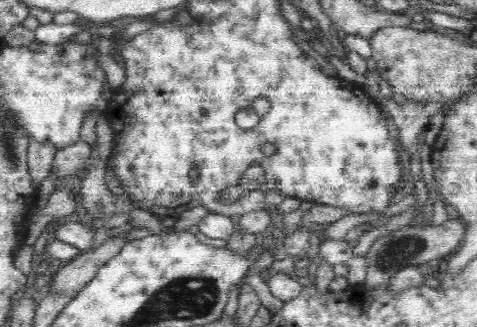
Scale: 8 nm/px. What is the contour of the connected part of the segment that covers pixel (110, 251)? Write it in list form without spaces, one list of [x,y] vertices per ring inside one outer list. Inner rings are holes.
[[[122,235],[107,238],[96,249],[84,251],[69,263],[62,263],[52,278],[52,288],[49,293],[79,292],[96,277],[99,268],[120,253],[123,245],[128,241],[122,238]]]

